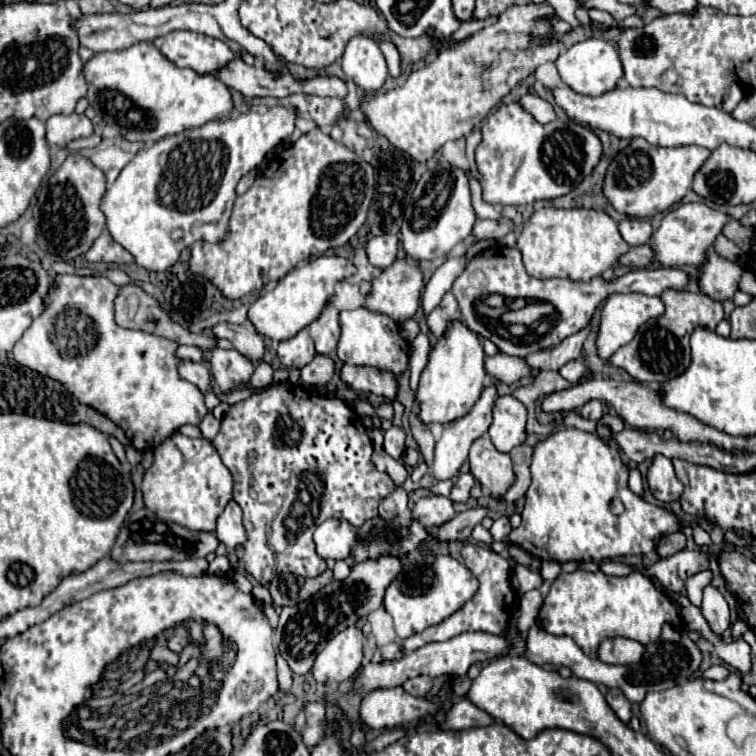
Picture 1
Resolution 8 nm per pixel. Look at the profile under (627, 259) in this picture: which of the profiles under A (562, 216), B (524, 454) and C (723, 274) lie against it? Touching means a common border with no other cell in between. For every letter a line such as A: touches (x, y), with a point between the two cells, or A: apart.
A: touches (623, 253)
B: apart
C: apart

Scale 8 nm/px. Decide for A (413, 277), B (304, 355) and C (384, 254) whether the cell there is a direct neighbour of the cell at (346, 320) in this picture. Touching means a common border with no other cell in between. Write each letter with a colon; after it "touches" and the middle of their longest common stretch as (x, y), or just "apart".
A: touches (382, 313)
B: apart
C: apart

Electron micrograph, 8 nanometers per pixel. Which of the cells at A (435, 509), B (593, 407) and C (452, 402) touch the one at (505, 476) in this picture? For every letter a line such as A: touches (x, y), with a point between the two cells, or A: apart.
A: apart
B: apart
C: apart

